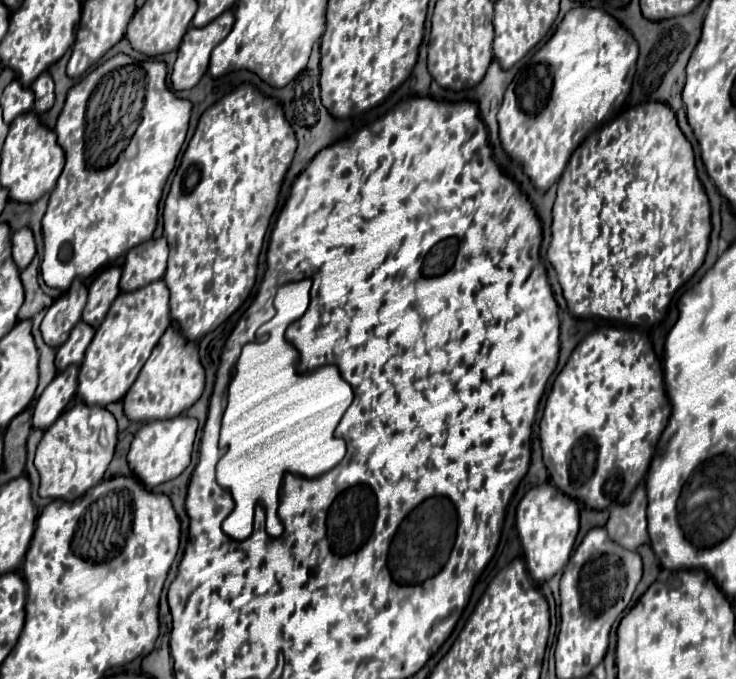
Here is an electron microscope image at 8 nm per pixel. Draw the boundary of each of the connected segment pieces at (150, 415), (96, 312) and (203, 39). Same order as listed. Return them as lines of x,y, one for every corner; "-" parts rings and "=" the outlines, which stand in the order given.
170,326
150,354
150,360
146,360
146,364
142,366
134,388
130,388
130,392
124,396
124,414
134,422
174,418
186,412
202,396
202,390
204,368
200,364
196,344
188,342
174,326
=
112,266
112,268
106,268
104,272
100,272
96,276
96,280
92,282
90,294
88,294
88,304
86,304
84,316
82,316
82,320
86,324
90,324
92,328
98,328
102,324
114,298
120,294
120,288
118,288
120,276
122,276
122,270
=
226,10
214,22
204,28
190,28
178,48
178,60
170,74
172,86
176,90
194,88
204,72
208,70
210,52
216,44
220,44
234,26
234,12

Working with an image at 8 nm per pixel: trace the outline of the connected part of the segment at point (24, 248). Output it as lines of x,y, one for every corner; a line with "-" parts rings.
20,228
12,234
12,258
20,270
24,270
36,254
36,244
30,228

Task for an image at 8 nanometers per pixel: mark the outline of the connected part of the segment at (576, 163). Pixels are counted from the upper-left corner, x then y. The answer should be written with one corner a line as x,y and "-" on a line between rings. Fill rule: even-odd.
644,102
628,112
622,112
614,122
610,122
604,128
594,130
572,154
562,178
558,180
558,196
554,202
554,210
552,210
552,242
548,248
548,260
552,262
560,286
564,290
564,298
568,302
568,310
578,316
578,318
592,318
592,316
600,316
606,320
622,320
630,326
650,326
656,324
664,318
666,308
672,300
672,296
676,294
676,290
692,278
692,274
702,266
704,256
706,256
706,248
708,248
708,238
710,238
710,202
708,196
698,180
696,174
696,166
694,166
694,152
692,152
692,144
686,140
686,136
682,134
682,130
678,128
676,122
676,114
672,112
670,106
662,104
662,102

